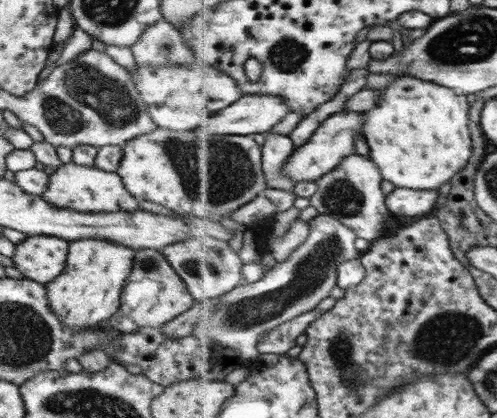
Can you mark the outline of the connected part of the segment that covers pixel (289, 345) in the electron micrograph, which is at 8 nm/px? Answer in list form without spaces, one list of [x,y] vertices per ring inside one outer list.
[[[316,307],[312,312],[292,319],[278,329],[266,333],[264,338],[260,340],[260,352],[281,355],[286,355],[286,352],[292,352],[292,348],[297,345],[298,338],[302,334],[307,334],[312,322],[322,318],[324,313],[320,308]]]

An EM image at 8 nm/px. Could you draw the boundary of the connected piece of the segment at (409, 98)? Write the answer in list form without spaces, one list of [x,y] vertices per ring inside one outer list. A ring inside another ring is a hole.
[[[406,74],[396,84],[390,84],[390,88],[382,89],[382,102],[378,104],[378,108],[367,112],[367,128],[368,140],[370,140],[370,146],[372,146],[370,151],[379,170],[384,172],[383,176],[386,181],[390,180],[391,183],[394,182],[395,186],[404,186],[404,188],[414,188],[416,186],[416,190],[440,190],[440,186],[452,182],[454,176],[458,176],[466,168],[466,160],[470,164],[470,158],[474,156],[474,138],[472,138],[472,130],[470,130],[470,102],[468,102],[468,96],[460,96],[456,92],[458,92],[456,89],[452,89],[448,85],[444,86],[436,82],[424,80],[412,74]]]

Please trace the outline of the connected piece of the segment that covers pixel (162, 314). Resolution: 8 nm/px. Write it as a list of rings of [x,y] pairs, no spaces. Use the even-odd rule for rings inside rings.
[[[141,248],[134,251],[132,273],[120,295],[120,308],[139,328],[162,327],[176,316],[192,308],[196,301],[186,289],[178,273],[158,249]]]

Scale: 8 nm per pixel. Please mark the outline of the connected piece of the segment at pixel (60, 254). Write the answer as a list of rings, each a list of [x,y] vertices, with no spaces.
[[[28,236],[16,244],[16,254],[12,256],[14,267],[24,278],[46,285],[56,279],[66,266],[68,244],[56,236]]]

